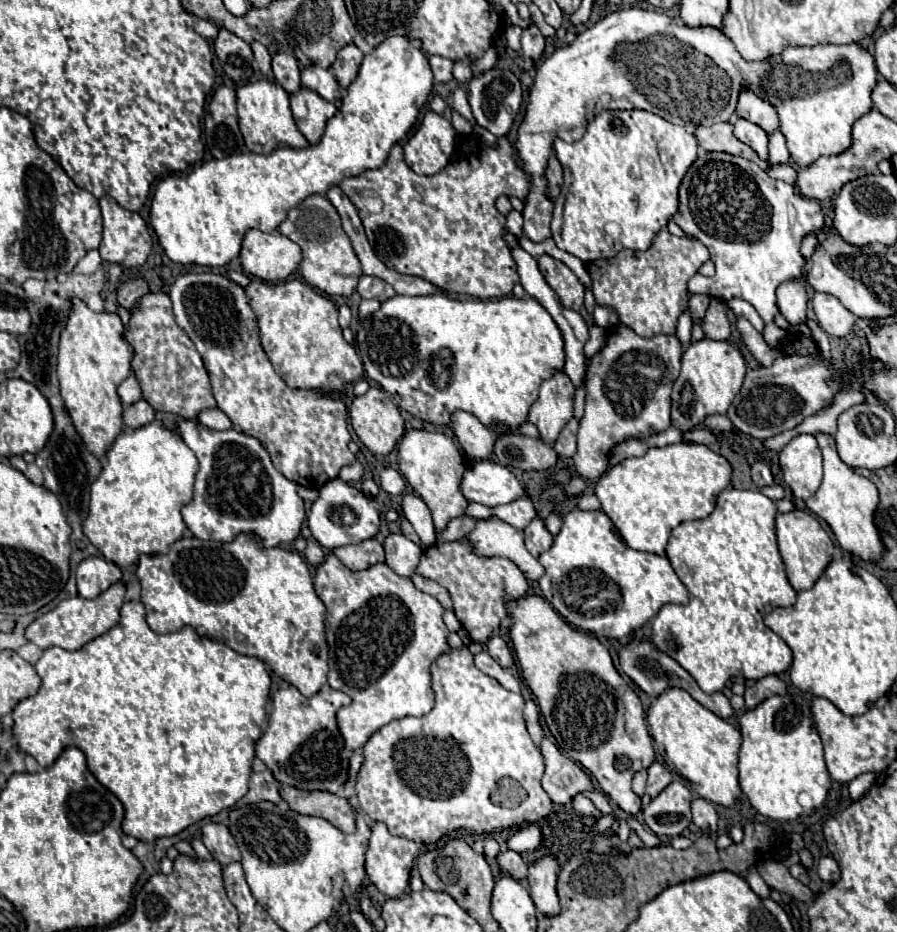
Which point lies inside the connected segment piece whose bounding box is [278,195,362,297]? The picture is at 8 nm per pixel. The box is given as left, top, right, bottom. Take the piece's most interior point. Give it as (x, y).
(328, 264)

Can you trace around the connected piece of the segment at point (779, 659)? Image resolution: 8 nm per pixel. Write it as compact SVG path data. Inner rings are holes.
M728 487L718 495L716 507L706 519L684 521L672 529L670 555L666 551L666 557L684 587L698 601L690 601L688 605L664 605L652 623L652 643L656 649L678 661L696 679L704 693L722 691L726 681L736 675L754 681L766 675L780 675L792 663L790 647L774 631L764 627L766 613L796 603L796 591L786 579L784 563L778 553L774 517L774 501L758 489L736 491Z

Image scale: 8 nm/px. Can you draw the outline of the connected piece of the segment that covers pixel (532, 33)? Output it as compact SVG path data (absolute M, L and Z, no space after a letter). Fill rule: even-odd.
M536 25L526 27L522 33L522 55L538 61L544 51L544 35L538 31Z

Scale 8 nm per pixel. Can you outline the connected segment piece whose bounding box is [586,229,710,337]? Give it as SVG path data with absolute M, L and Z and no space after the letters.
M662 229L646 251L624 249L612 259L600 259L588 263L592 277L592 291L596 303L614 307L620 321L634 329L640 337L674 335L676 323L684 309L688 309L688 279L710 259L708 249L698 239L674 237L668 229Z

